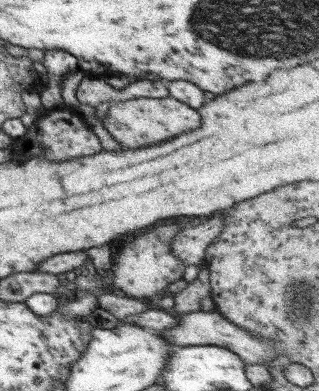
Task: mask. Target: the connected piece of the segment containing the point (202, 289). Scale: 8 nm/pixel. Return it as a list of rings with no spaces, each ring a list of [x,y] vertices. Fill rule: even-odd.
[[[204,262],[198,265],[200,273],[198,277],[188,283],[185,289],[172,295],[175,305],[170,310],[176,315],[188,314],[200,311],[200,302],[204,298],[210,298],[210,272]]]

